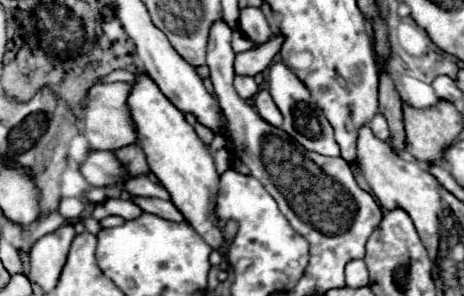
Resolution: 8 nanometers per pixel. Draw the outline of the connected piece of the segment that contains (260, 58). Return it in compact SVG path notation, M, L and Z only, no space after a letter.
M278 35L278 37L272 37L268 43L260 45L258 49L238 53L234 59L234 73L236 75L256 75L256 73L264 71L270 65L272 57L280 51L282 41L284 41L284 37Z

